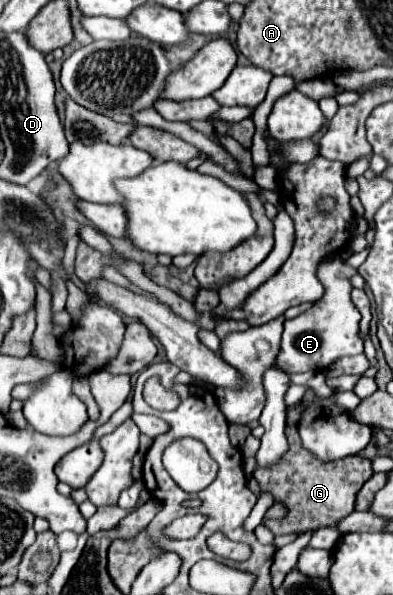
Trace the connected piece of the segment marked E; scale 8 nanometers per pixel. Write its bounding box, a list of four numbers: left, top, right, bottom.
[276,256,364,372]

